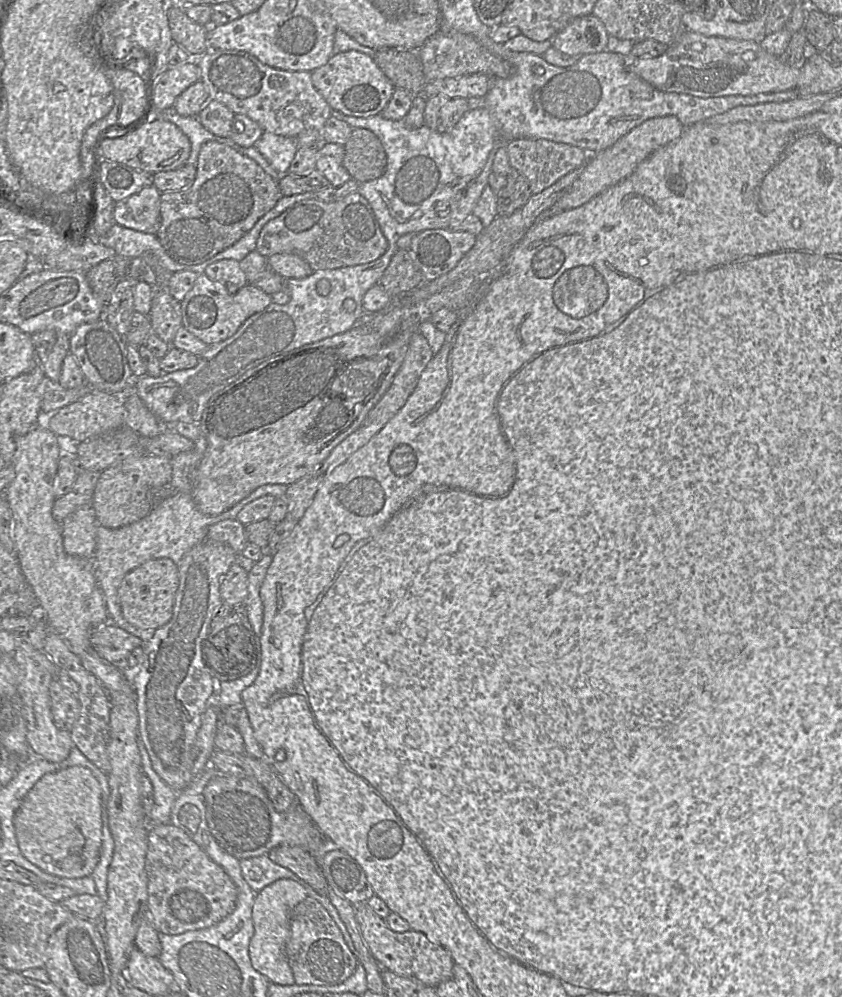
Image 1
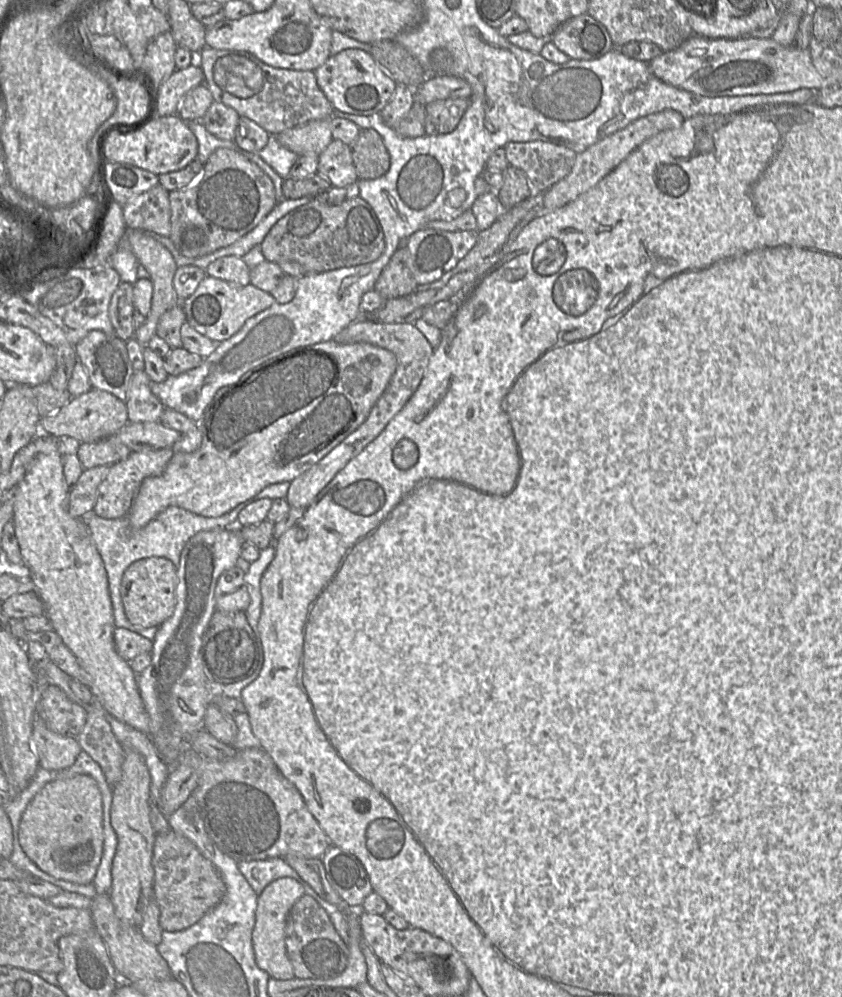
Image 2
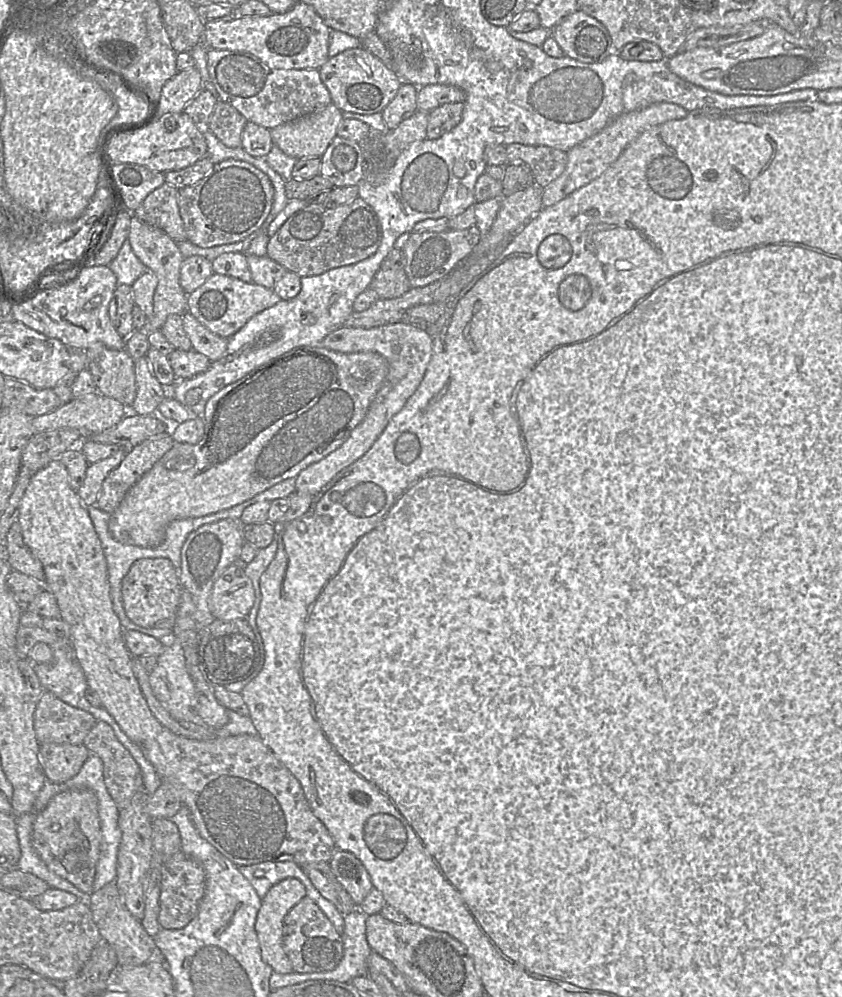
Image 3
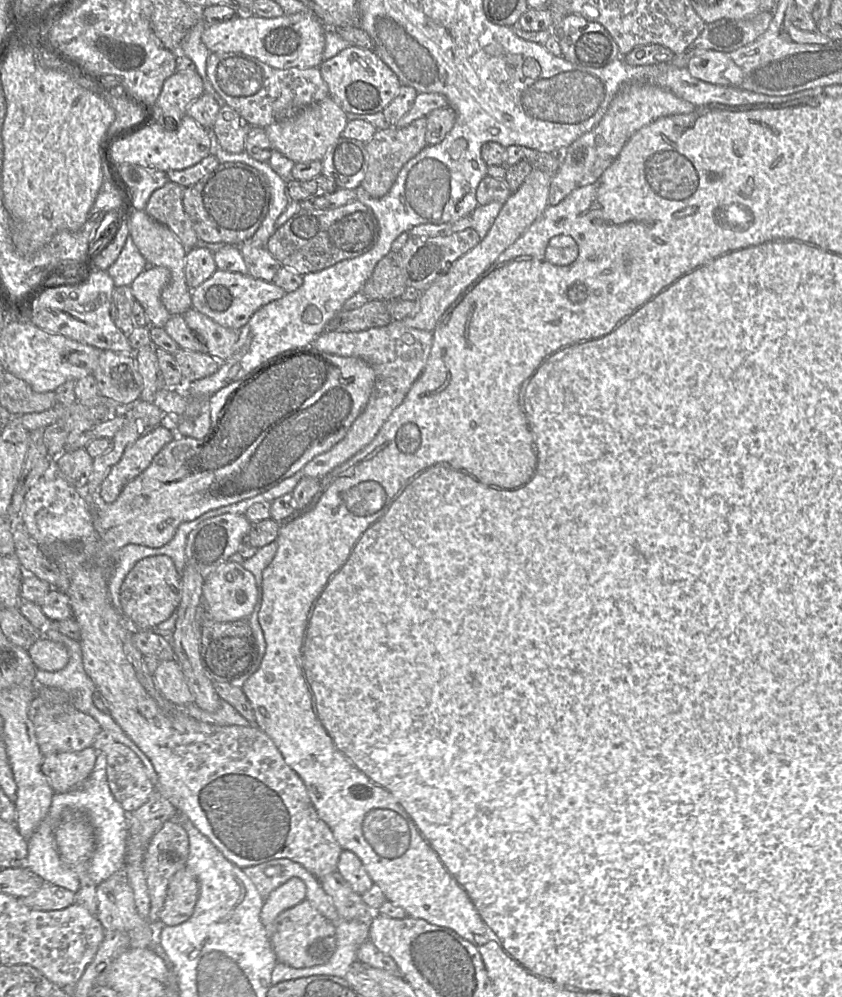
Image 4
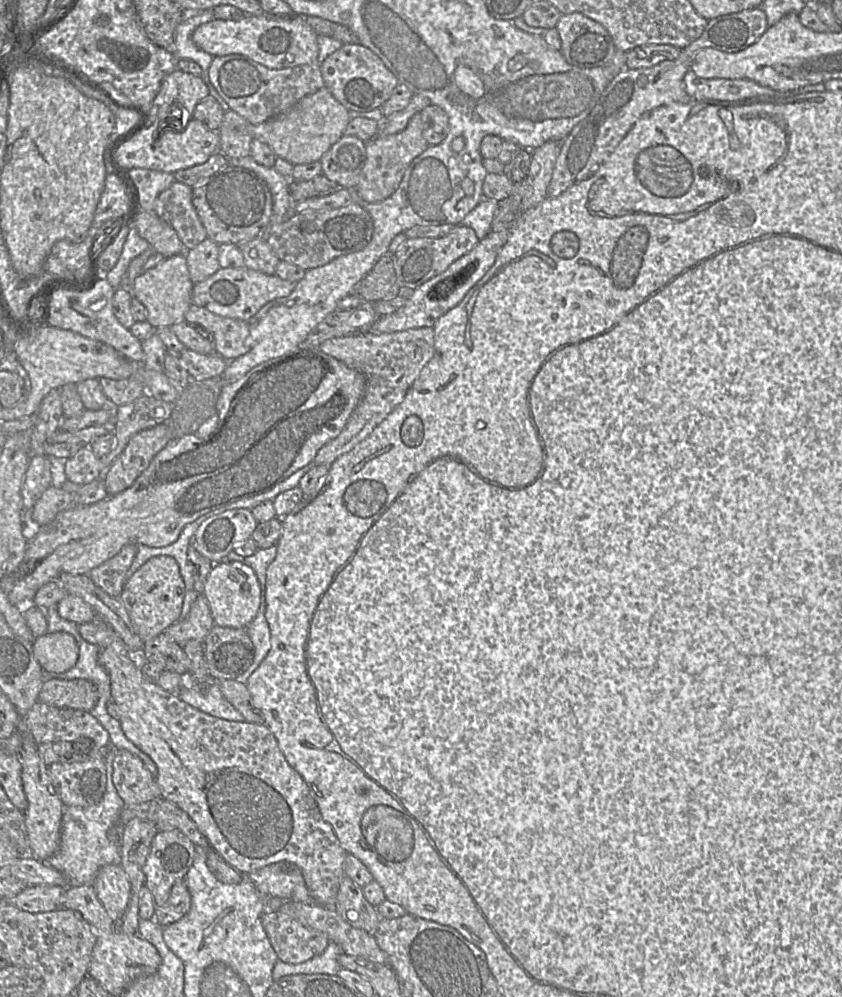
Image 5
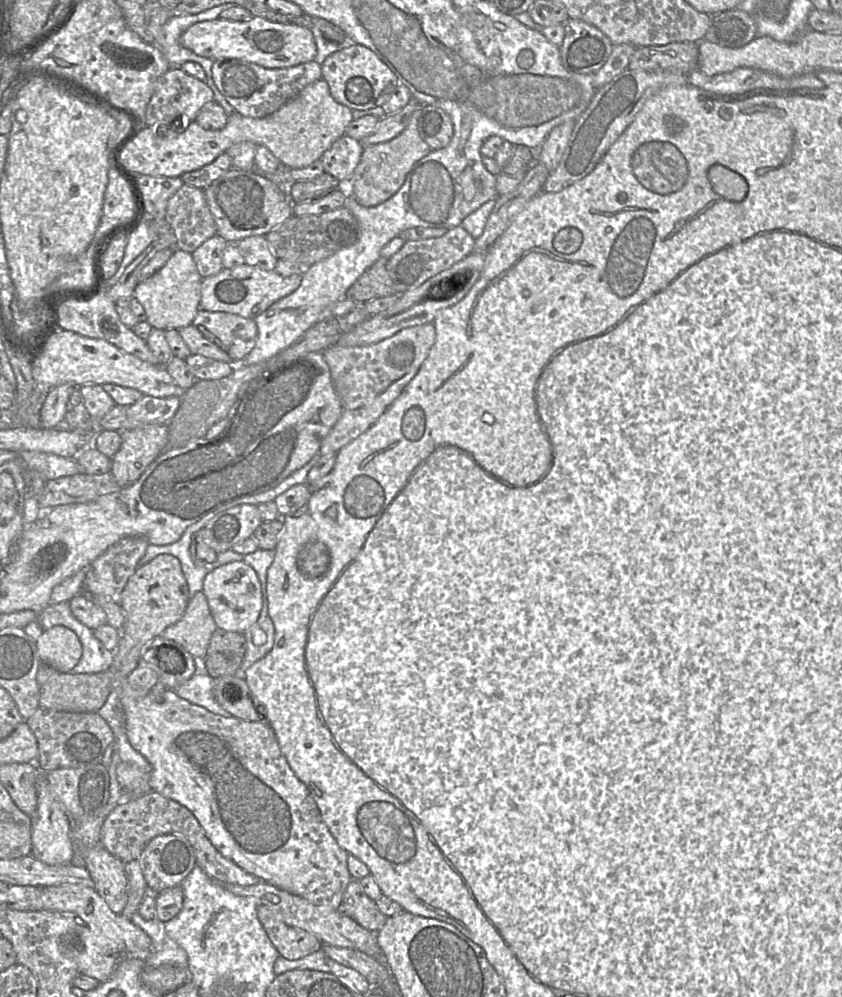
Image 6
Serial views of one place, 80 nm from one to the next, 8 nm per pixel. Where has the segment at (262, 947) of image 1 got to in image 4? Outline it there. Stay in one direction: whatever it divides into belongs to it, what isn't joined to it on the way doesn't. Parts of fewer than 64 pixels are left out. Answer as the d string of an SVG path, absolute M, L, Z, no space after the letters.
M292 877L273 890L266 898L260 913L261 923L269 931L279 914L300 904L305 899L306 886L304 882L297 877Z

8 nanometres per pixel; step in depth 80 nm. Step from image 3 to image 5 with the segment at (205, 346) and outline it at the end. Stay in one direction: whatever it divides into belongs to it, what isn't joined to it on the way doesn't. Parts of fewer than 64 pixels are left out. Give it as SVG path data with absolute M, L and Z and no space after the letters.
M192 304L185 316L185 322L193 325L200 333L200 327L211 333L215 341L215 353L226 361L244 355L251 347L247 321L222 317Z

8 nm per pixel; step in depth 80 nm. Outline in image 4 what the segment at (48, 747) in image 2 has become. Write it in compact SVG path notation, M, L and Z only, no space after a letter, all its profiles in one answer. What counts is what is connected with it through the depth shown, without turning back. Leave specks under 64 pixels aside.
M93 747L77 752L44 755L42 772L55 793L66 793L82 786L91 775L98 751Z

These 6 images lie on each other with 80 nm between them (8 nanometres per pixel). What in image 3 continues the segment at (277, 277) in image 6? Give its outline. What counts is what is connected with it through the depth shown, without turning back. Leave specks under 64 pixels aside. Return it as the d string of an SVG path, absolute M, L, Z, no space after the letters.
M214 273L202 286L188 295L188 312L214 334L229 338L253 316L280 301L281 298L272 289Z

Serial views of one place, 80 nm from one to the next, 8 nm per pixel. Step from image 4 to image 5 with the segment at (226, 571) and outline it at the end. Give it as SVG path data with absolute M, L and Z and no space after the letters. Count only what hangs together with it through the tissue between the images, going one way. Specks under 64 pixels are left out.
M221 561L207 576L203 594L208 601L215 625L246 627L257 615L260 605L260 585L255 571L238 561Z

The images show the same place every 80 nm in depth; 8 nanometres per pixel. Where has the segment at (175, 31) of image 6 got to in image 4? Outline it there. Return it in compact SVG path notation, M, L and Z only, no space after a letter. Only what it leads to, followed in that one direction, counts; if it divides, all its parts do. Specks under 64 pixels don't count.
M202 18L189 30L186 37L179 47L179 53L190 58L196 65L196 71L200 75L204 91L216 99L220 108L227 105L225 101L217 94L213 85L207 76L207 59L210 55L209 49L201 40L201 35L207 23Z

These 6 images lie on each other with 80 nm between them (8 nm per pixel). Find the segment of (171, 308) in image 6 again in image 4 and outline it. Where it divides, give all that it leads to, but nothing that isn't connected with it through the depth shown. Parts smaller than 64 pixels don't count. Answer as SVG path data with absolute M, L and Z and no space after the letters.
M149 266L131 284L132 294L148 318L148 327L164 328L172 316L161 301L161 293L171 278L169 269Z

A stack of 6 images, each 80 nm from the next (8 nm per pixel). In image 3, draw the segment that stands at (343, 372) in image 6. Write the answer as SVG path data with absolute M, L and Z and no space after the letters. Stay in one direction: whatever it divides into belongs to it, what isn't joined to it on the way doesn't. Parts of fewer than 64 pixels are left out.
M395 323L374 328L341 327L323 339L322 347L341 353L378 353L387 360L389 371L366 416L352 430L347 440L325 458L302 470L296 477L295 492L311 496L318 494L341 470L362 457L382 434L390 419L401 411L423 380L432 356L433 339L429 333L414 324Z

